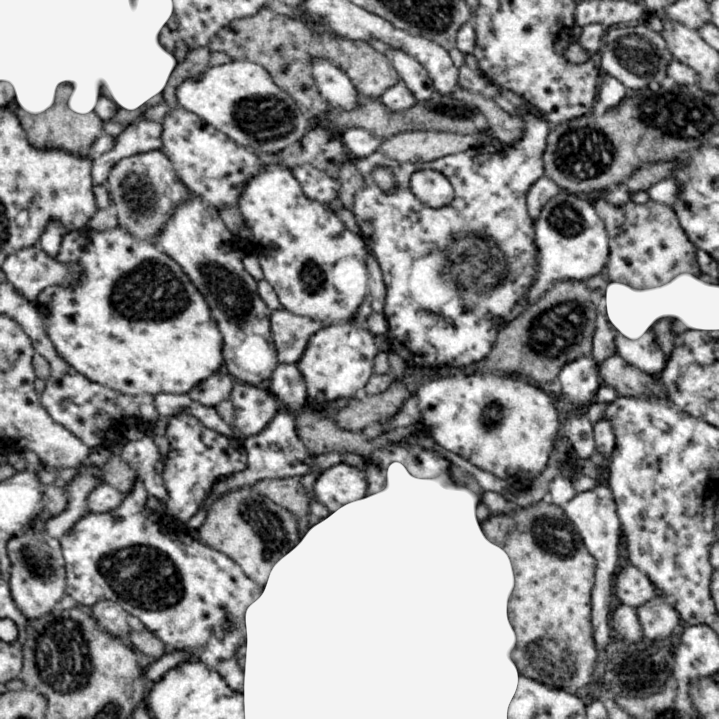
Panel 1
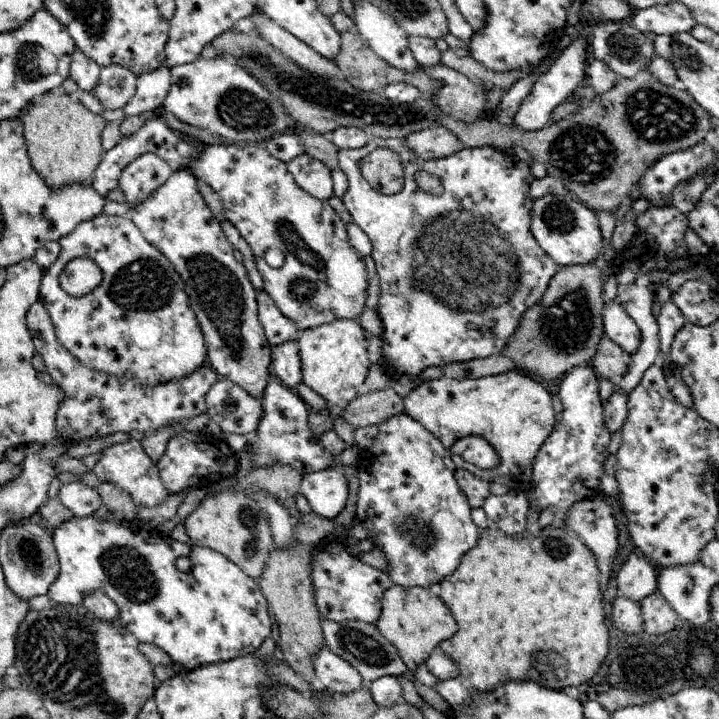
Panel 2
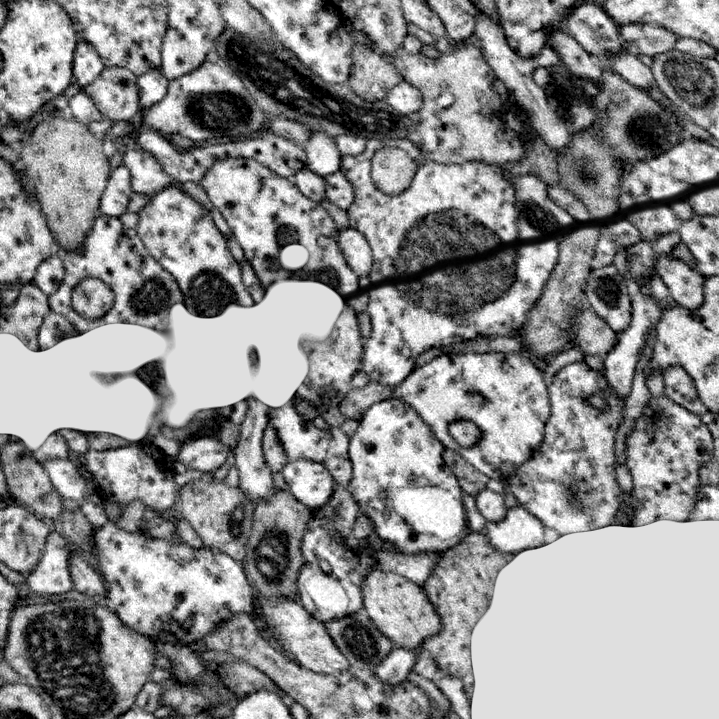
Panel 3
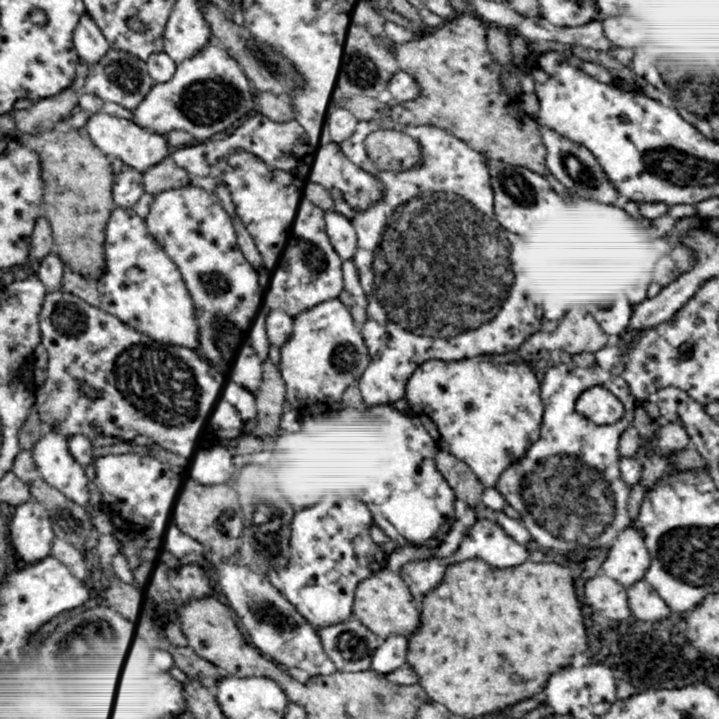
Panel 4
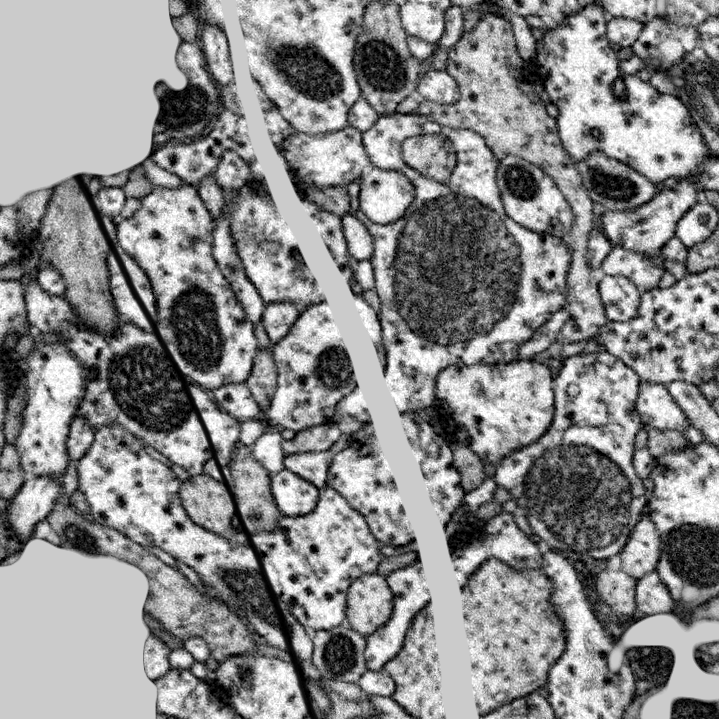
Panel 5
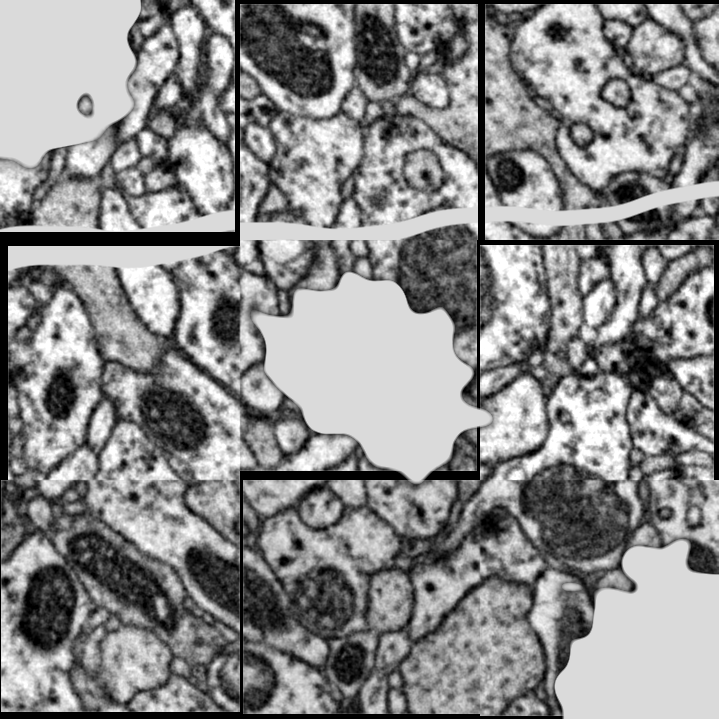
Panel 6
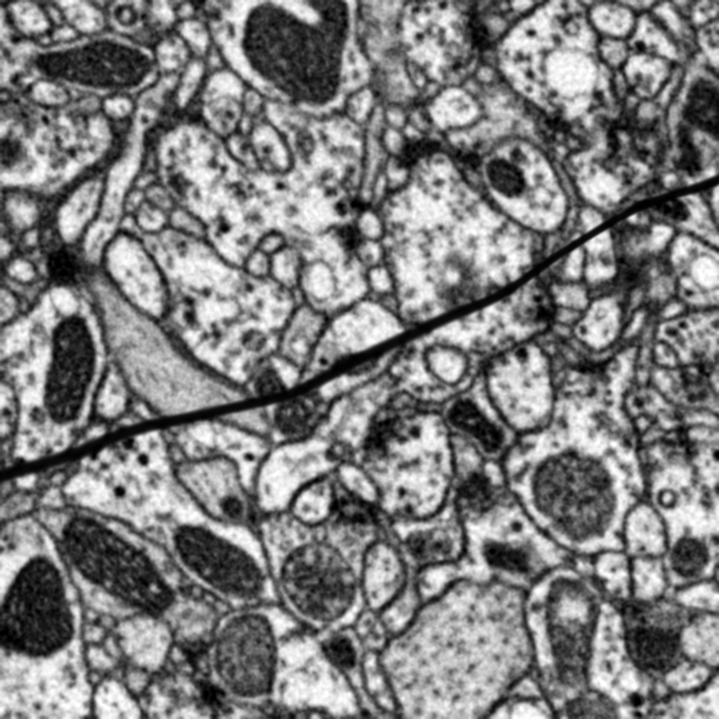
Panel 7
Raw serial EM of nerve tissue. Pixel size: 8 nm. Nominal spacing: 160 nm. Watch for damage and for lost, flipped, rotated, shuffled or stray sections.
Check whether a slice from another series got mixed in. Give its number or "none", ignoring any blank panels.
none

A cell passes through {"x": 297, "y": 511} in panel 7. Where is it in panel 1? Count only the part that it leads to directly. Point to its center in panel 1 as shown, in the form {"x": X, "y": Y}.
{"x": 342, "y": 489}

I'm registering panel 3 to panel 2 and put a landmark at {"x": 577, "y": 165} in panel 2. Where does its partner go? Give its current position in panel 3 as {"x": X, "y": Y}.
{"x": 581, "y": 179}

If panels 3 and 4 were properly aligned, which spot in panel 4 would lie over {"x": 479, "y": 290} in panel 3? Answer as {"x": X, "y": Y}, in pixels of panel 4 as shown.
{"x": 475, "y": 303}

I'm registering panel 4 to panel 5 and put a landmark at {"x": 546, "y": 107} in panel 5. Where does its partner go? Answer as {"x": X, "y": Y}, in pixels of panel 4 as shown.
{"x": 530, "y": 108}

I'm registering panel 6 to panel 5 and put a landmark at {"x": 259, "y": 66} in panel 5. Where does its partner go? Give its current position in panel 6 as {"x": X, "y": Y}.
{"x": 254, "y": 56}

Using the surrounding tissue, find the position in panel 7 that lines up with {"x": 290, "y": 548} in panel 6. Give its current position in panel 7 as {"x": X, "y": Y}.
{"x": 283, "y": 532}

